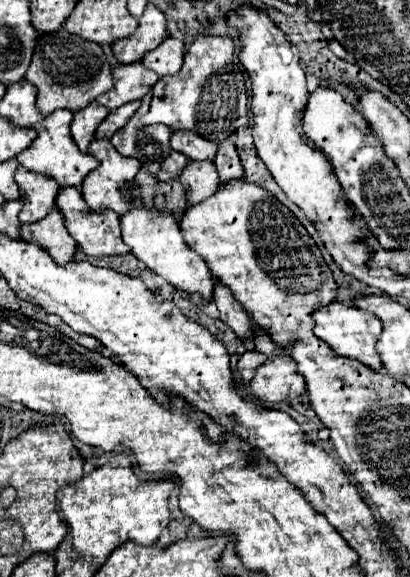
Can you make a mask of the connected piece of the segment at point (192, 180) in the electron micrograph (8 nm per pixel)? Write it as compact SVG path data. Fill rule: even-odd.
M190 160L182 168L180 182L186 188L188 204L196 204L210 198L218 190L220 178L212 160Z

